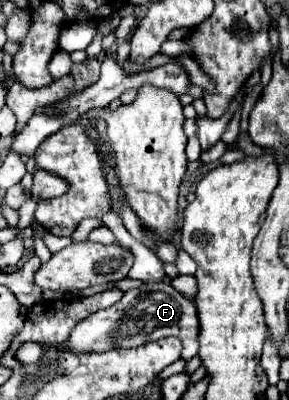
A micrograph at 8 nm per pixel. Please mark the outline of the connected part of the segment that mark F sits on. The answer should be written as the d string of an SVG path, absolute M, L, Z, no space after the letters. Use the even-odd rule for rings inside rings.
M155 283L155 285L143 285L127 291L123 299L107 309L101 309L93 315L89 315L85 321L81 321L73 333L69 335L67 351L75 353L101 353L109 349L121 349L121 347L133 347L133 345L115 345L117 337L131 337L145 333L147 341L157 341L169 335L175 335L183 341L185 347L185 361L197 355L197 309L195 303L181 297L169 283Z

